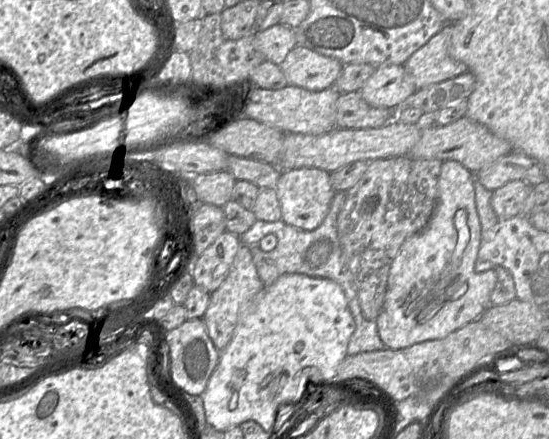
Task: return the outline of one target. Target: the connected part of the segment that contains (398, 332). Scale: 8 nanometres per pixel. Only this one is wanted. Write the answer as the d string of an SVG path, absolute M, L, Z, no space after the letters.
M446 160L442 163L437 184L438 200L429 222L421 232L414 234L404 241L398 254L391 263L384 303L376 318L378 335L386 348L394 350L403 349L424 341L445 338L455 330L478 319L490 306L490 296L497 283L497 274L495 269L489 269L482 273L477 273L475 271L475 262L481 244L481 223L476 207L474 185L475 176L465 166L454 160Z

